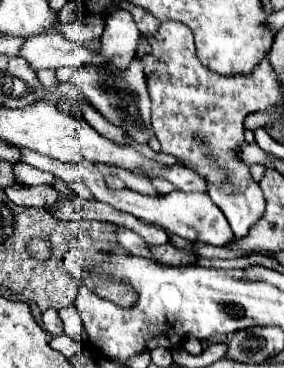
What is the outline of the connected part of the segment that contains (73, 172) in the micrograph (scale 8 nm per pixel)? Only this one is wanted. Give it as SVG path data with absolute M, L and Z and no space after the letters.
M18 147L18 151L22 151L22 161L50 171L56 177L60 177L62 181L82 181L88 185L88 189L92 191L92 195L102 201L108 203L120 211L126 211L146 223L154 223L174 235L184 237L186 241L202 241L202 243L210 243L210 245L226 245L234 239L234 233L230 231L230 223L226 223L226 217L222 215L222 211L210 201L210 197L206 193L182 193L182 191L172 191L168 195L142 195L138 191L132 189L122 189L122 191L112 191L104 185L104 177L94 169L92 163L88 161L80 161L80 163L62 163L56 159L50 159L48 155L38 155L36 151L26 151L22 147Z

